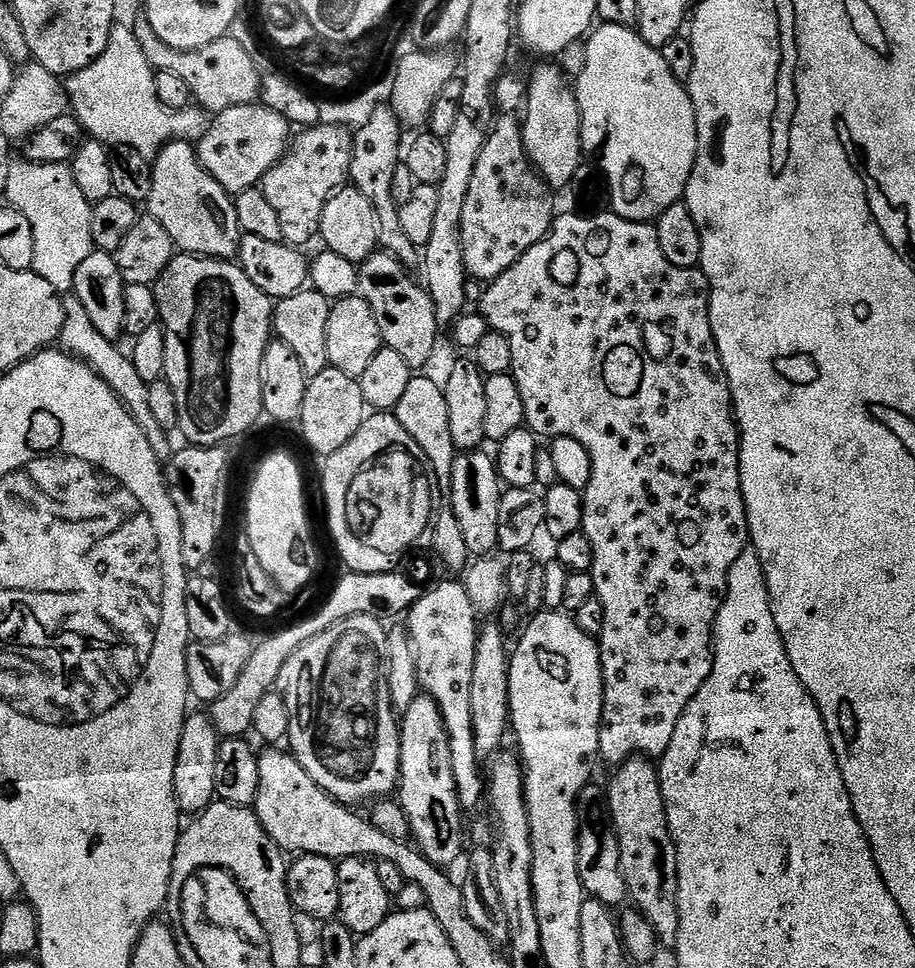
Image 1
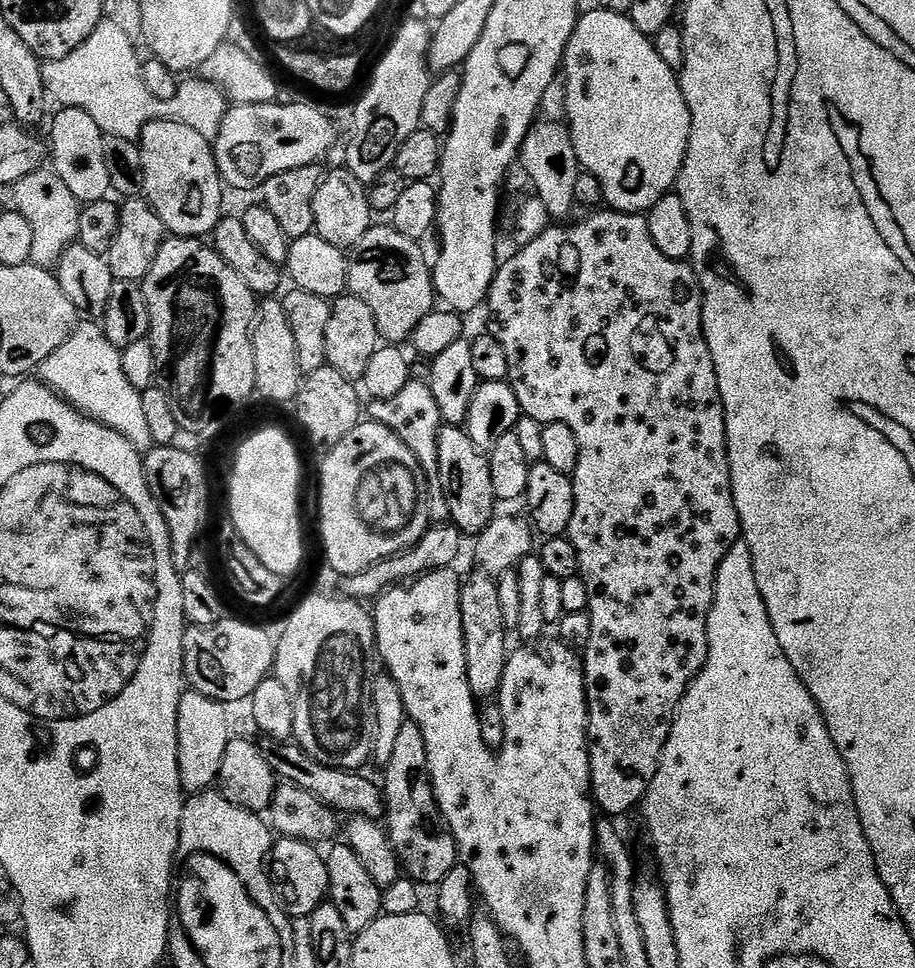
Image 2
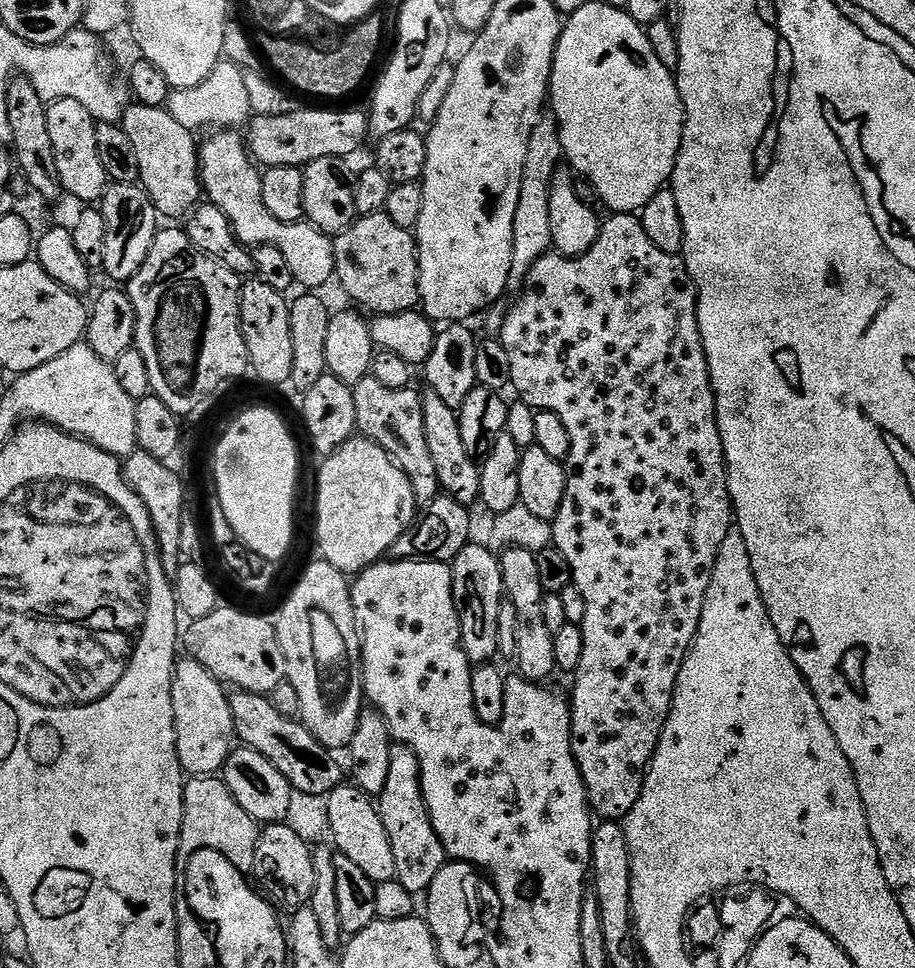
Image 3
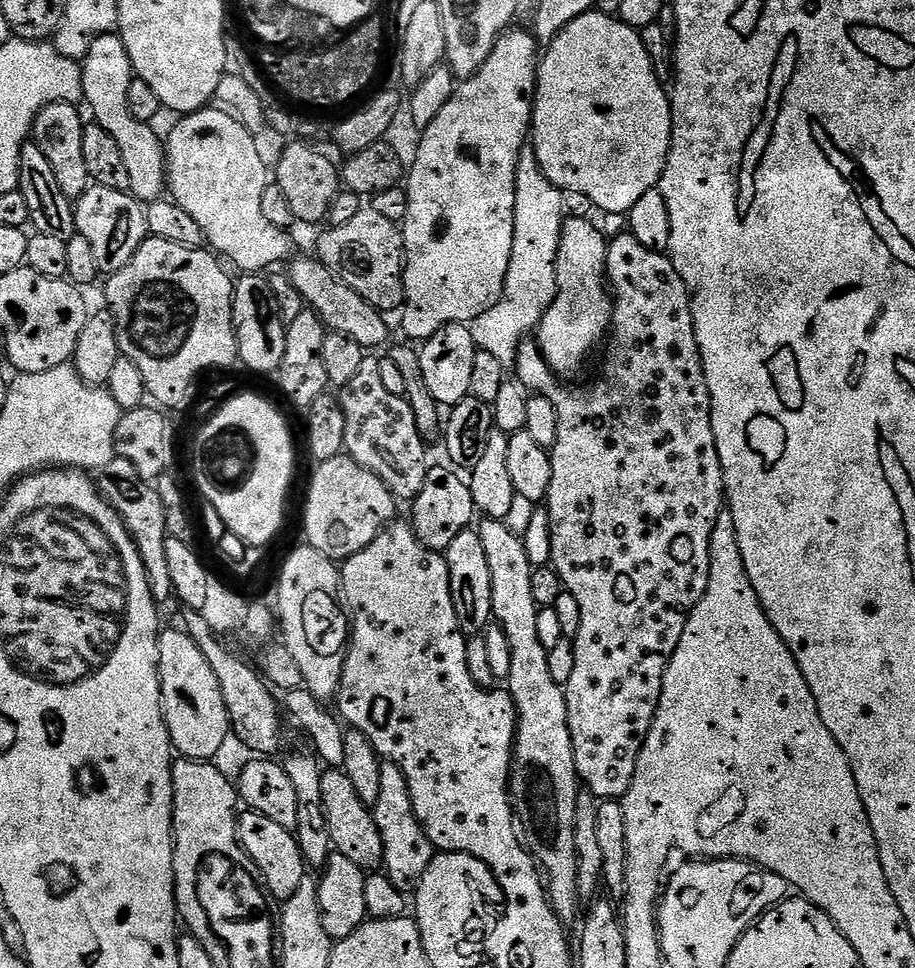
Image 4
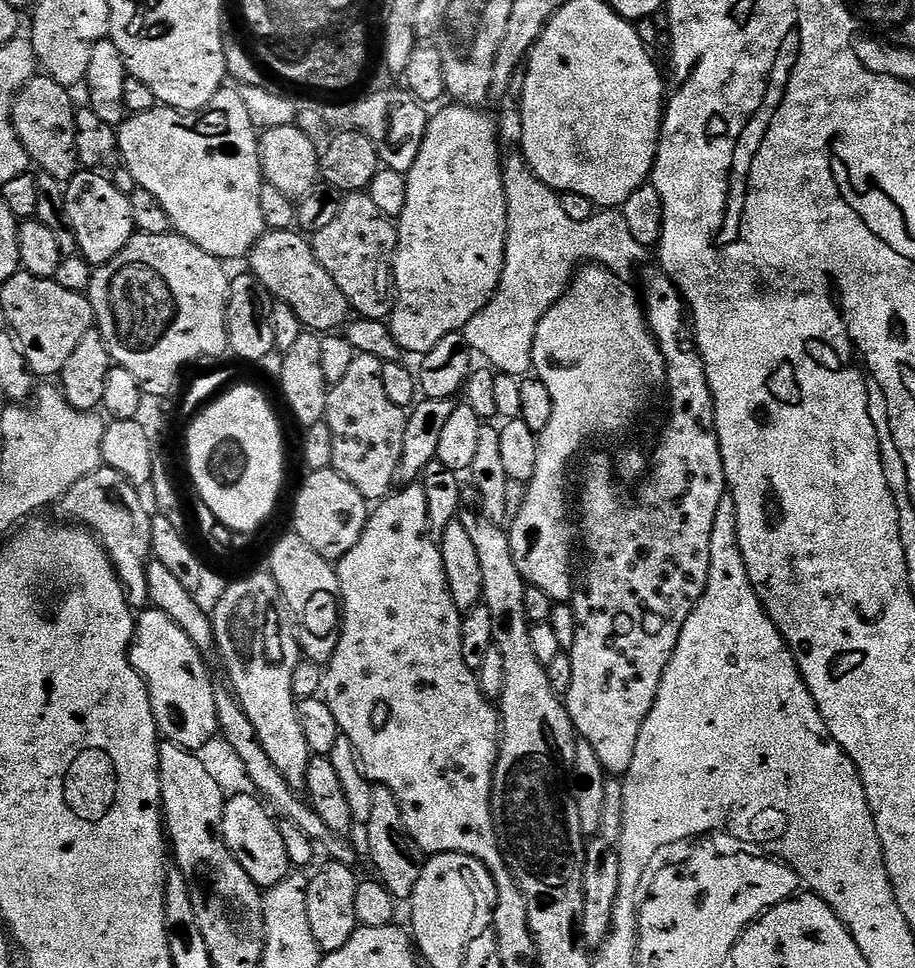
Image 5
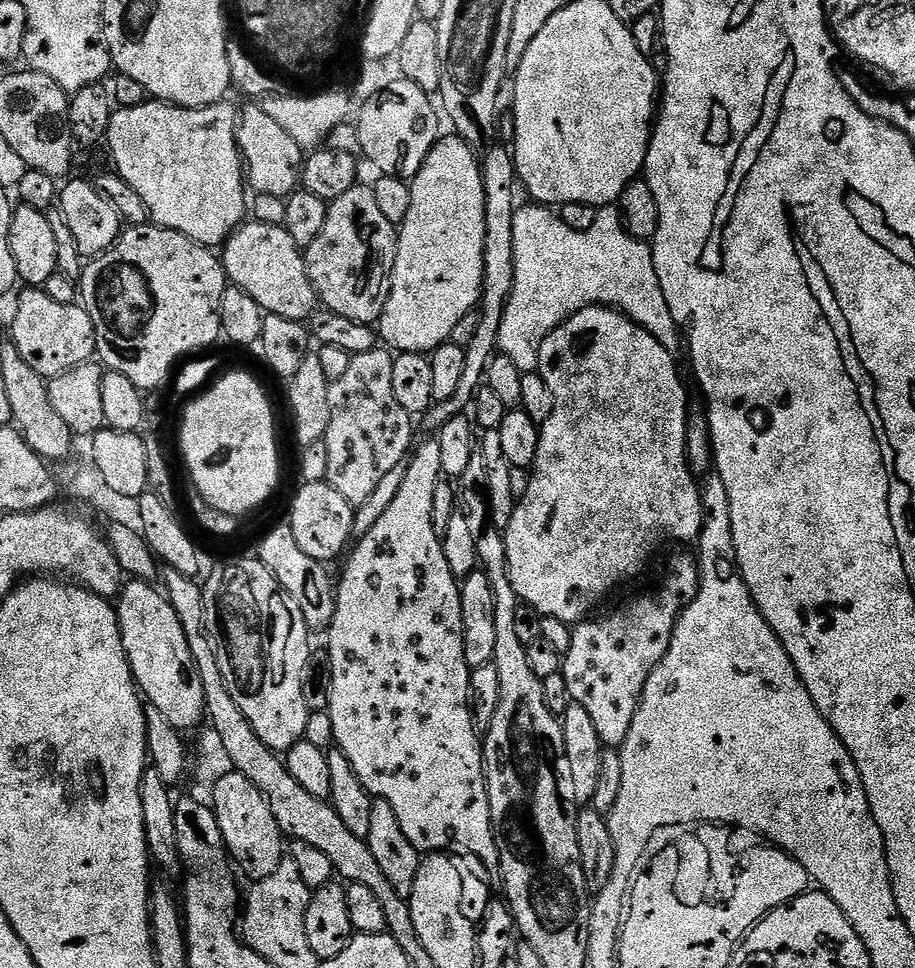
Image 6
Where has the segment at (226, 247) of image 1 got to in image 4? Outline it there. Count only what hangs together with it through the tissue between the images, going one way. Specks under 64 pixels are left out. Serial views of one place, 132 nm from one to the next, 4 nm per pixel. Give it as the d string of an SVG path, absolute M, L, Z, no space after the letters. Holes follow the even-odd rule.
M119 34L99 36L92 43L80 64L82 74L83 103L92 107L91 119L102 125L118 142L128 170L128 188L133 196L141 202L161 199L166 192L168 179L168 157L166 144L151 123L134 118L130 114L128 95L130 82L134 78L132 63L126 54L126 46Z

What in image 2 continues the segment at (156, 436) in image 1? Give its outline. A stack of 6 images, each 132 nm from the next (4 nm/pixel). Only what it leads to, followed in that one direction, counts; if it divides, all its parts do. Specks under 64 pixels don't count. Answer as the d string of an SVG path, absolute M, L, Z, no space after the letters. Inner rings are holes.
M79 321L70 338L66 338L66 342L62 342L62 346L58 346L58 350L54 350L54 354L50 354L50 358L46 358L46 362L40 365L39 379L89 419L97 420L100 424L122 434L141 455L144 455L156 445L153 442L153 434L150 432L145 406L142 404L141 389L136 388L126 377L126 372L122 368L121 349L116 348L106 338L103 327L97 321L85 321Z

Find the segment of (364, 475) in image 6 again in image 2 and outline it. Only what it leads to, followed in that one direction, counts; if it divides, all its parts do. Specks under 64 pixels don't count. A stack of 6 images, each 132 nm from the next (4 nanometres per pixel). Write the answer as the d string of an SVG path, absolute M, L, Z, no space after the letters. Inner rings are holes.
M413 378L408 381L406 386L402 386L400 393L394 394L394 398L372 400L369 405L369 408L368 405L366 408L367 419L373 424L381 424L394 430L394 434L398 434L398 438L402 438L402 442L406 442L410 446L414 458L418 458L418 462L422 466L425 477L432 481L428 486L431 519L436 522L447 521L449 519L448 503L444 497L444 487L436 482L440 479L438 434L444 424L444 419L438 410L438 401L434 398L431 383L424 381L423 384L419 378Z

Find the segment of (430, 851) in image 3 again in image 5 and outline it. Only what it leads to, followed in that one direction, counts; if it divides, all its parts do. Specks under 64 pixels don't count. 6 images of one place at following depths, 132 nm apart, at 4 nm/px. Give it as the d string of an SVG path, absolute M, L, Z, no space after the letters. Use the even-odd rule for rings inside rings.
M381 784L375 785L372 790L370 822L366 825L366 832L368 832L368 852L372 855L372 864L377 872L375 875L380 883L387 886L397 901L411 901L426 856L412 841L402 822L402 810L398 806L398 798L394 798L394 794L390 794L390 790L386 790L386 786Z

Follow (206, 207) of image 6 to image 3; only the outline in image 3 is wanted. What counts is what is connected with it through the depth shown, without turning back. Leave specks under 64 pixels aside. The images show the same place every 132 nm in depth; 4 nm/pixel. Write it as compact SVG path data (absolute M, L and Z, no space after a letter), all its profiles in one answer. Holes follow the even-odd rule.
M220 130L200 148L200 183L205 197L232 223L236 239L245 246L276 247L289 264L297 285L304 290L320 290L323 284L333 283L336 274L336 249L333 237L326 236L307 222L287 224L278 222L259 196L262 172L254 163L245 137L236 130Z

